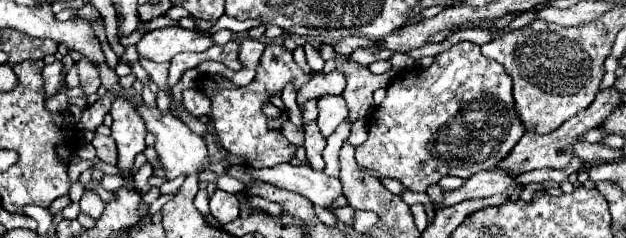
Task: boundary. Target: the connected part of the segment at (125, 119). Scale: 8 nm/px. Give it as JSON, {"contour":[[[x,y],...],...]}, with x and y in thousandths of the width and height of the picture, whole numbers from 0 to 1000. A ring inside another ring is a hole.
{"contour":[[[185,412],[179,429],[176,479],[182,496],[179,521],[179,580],[185,588],[188,613],[188,714],[195,748],[211,748],[211,706],[214,706],[214,664],[217,647],[230,639],[233,605],[233,529],[227,513],[227,496],[220,487],[217,454],[198,420],[198,412]]]}

